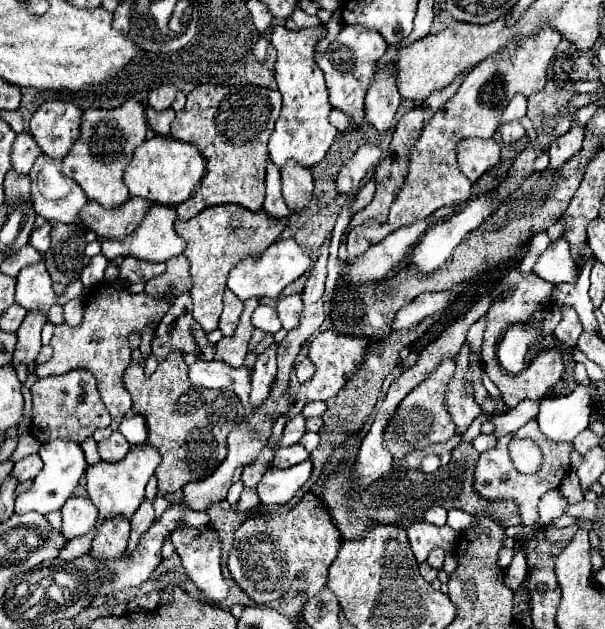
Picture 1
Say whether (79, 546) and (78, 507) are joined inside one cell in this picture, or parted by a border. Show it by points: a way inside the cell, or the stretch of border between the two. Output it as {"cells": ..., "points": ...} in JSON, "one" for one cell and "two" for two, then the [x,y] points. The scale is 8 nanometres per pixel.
{"cells":"two","points":[[70,540],[87,534],[94,527],[98,514]]}

